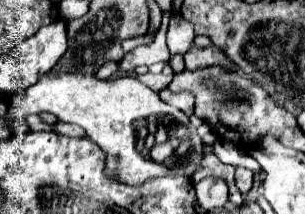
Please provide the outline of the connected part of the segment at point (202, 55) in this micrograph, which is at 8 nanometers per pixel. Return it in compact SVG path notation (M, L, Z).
M191 47L187 53L185 53L185 67L187 69L199 69L199 67L203 67L203 65L223 65L223 67L227 67L227 69L237 69L229 59L215 59L213 57L213 47L209 47L209 49L195 49L195 47Z

